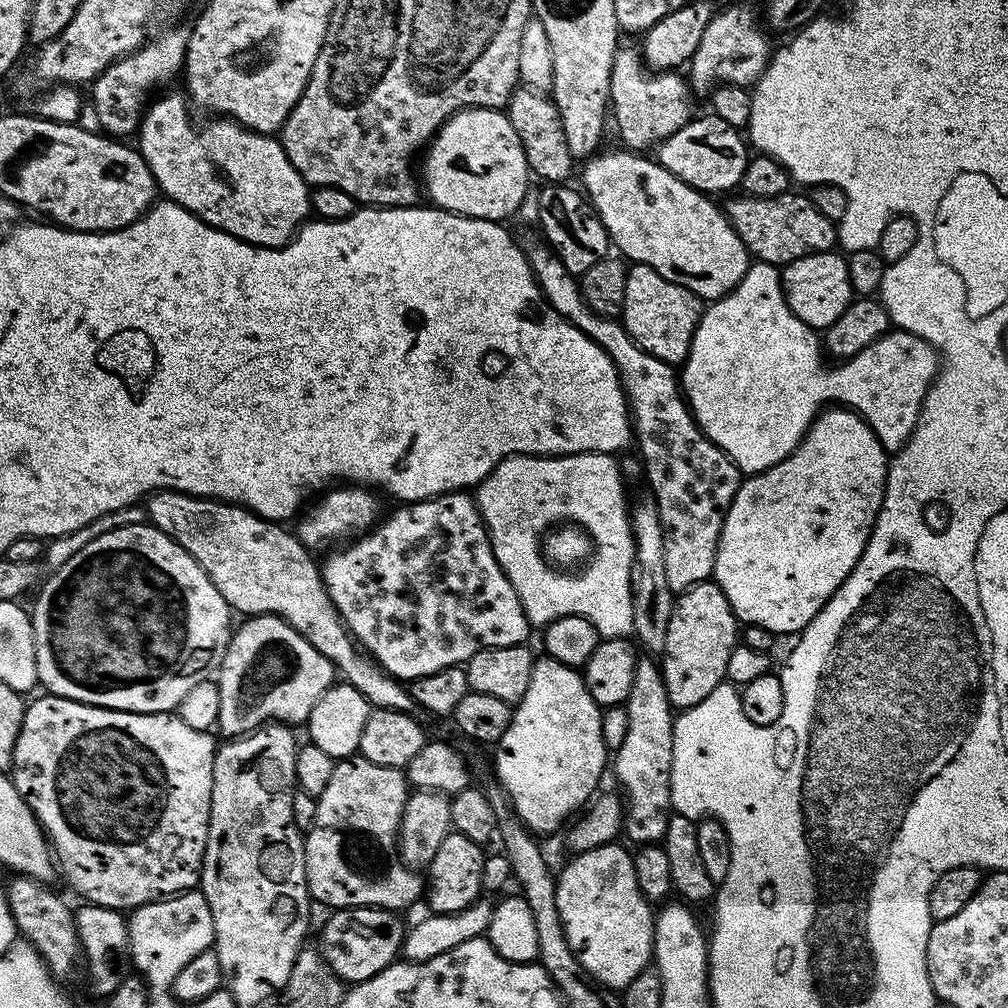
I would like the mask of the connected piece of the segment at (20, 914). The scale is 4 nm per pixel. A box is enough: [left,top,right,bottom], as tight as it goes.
[6,875,80,978]

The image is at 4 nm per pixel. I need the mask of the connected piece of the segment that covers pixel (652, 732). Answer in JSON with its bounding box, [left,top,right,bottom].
[610,654,674,846]

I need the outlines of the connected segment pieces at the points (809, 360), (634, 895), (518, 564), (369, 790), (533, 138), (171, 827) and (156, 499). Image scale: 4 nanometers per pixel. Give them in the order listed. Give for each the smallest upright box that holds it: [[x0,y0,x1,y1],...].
[[682,262,938,474],[556,842,654,990],[475,452,636,640],[304,755,426,914],[506,86,574,186],[10,694,217,910],[147,490,416,712]]

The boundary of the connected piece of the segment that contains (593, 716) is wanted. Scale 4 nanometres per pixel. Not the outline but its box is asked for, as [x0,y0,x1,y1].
[494,658,610,834]

